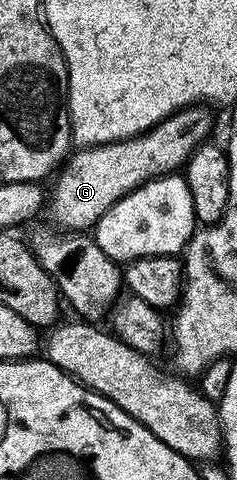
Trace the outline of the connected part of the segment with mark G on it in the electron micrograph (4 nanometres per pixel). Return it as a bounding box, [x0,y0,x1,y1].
[46,116,214,233]

